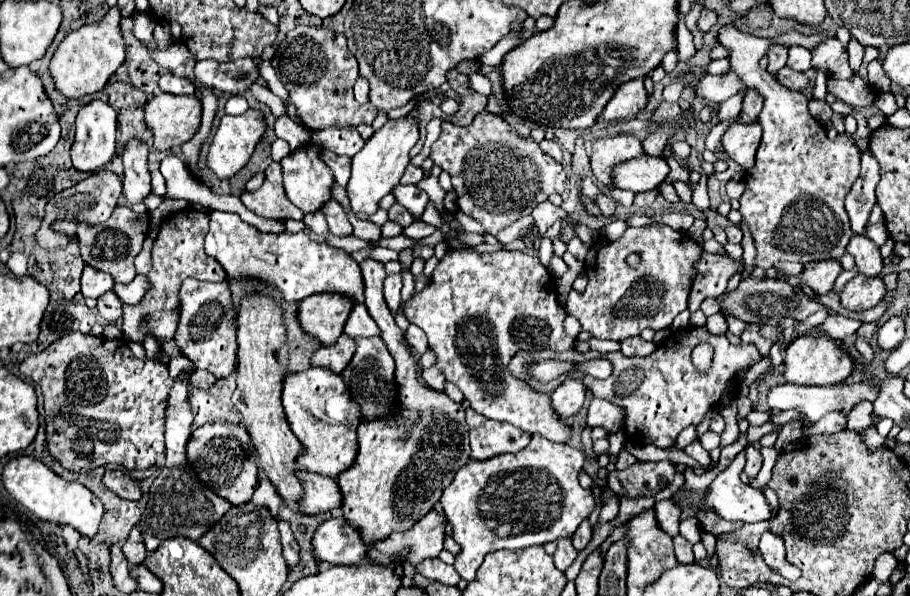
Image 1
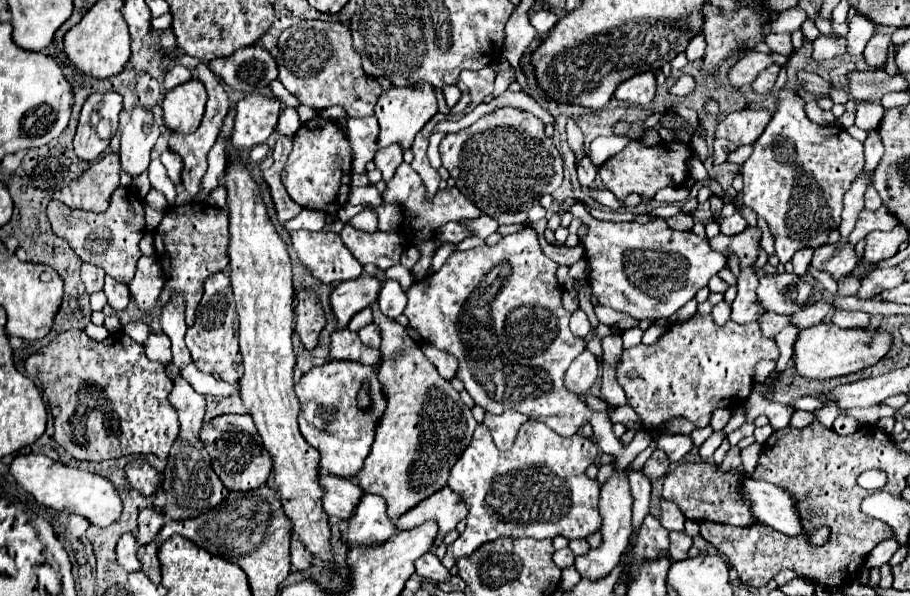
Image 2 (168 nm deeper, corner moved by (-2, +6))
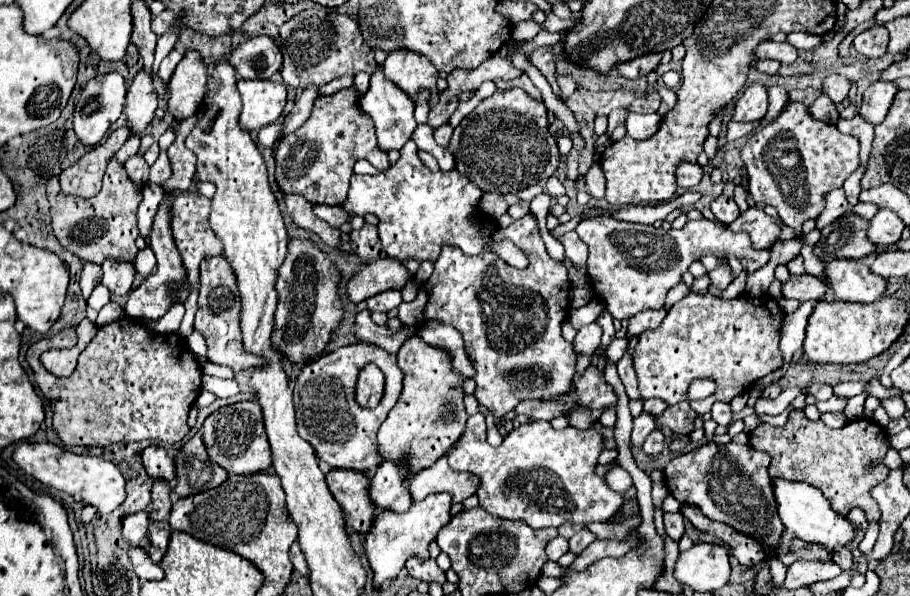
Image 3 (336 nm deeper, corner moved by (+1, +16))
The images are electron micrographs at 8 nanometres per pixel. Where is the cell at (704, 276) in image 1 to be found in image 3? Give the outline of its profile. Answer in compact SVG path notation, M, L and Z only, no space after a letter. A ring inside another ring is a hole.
M748 208L746 212L742 212L738 216L738 220L734 220L730 224L732 232L746 232L752 240L752 246L762 250L768 248L770 244L776 242L780 226L776 220L772 220L768 214L764 214L764 210L758 208Z

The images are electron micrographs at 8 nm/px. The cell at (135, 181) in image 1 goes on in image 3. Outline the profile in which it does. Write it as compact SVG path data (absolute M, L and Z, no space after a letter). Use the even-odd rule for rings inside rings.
M140 70L140 74L134 78L132 86L128 88L126 94L126 106L124 114L128 118L128 128L132 136L142 134L154 120L154 110L156 110L156 92L152 86L152 78Z

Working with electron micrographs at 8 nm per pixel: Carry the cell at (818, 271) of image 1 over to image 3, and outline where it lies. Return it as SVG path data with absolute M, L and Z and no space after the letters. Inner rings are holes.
M848 212L836 224L830 224L822 230L820 240L814 246L814 256L820 260L858 260L876 250L876 246L866 236L868 220Z

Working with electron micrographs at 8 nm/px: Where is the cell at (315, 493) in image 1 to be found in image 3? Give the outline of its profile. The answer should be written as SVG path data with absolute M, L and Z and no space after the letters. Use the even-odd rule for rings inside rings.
M330 470L326 482L342 506L346 526L356 532L368 532L374 520L374 508L368 500L368 478L354 470Z

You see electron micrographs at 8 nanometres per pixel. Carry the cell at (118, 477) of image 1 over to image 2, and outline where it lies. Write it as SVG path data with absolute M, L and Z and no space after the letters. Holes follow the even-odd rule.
M143 458L129 462L125 466L125 472L127 472L129 484L135 490L139 490L143 496L155 494L159 490L159 486L161 486L161 474Z

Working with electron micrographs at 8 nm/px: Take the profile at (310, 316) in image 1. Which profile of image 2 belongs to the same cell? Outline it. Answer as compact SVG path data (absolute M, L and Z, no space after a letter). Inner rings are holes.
M371 276L339 282L331 292L331 304L333 304L333 312L339 328L347 328L349 320L359 310L371 306L377 300L381 288L383 288L383 280L371 278Z

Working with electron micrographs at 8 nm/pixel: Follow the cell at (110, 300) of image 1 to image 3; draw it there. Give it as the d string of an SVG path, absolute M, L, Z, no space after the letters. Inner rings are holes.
M106 260L102 264L102 284L114 294L114 296L124 296L132 288L134 280L134 266L130 262L116 262L116 260Z

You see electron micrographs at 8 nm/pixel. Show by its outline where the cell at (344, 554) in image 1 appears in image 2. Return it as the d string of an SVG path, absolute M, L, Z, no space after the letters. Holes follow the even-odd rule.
M363 494L355 516L349 520L349 530L343 532L343 540L351 546L353 542L381 544L395 534L395 522L387 518L387 502L377 494Z

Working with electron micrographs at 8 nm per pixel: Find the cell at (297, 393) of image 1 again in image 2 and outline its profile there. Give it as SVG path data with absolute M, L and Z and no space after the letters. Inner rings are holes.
M329 360L321 366L315 366L311 368L307 374L303 374L303 378L295 384L295 394L301 402L301 414L299 414L299 430L303 434L303 438L307 440L307 444L311 444L315 450L319 450L321 454L321 468L329 474L335 474L335 476L343 476L343 478L353 478L361 468L363 468L363 462L371 450L371 442L375 440L375 422L379 422L379 418L383 416L383 410L387 408L387 398L383 398L383 386L379 386L379 380L377 380L377 366L365 366L365 364L357 364L357 362L351 362L351 360ZM363 380L369 380L371 384L371 400L373 400L373 406L363 412L357 408L357 392L361 388L361 382ZM329 410L331 414L335 412L337 416L337 426L329 426Z

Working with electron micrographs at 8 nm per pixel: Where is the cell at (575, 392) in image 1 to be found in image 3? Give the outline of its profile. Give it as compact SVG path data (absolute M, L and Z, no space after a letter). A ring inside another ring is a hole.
M596 322L580 328L576 338L574 338L574 352L578 356L582 356L582 354L584 356L594 356L596 348L600 344L600 336L602 336L602 328Z

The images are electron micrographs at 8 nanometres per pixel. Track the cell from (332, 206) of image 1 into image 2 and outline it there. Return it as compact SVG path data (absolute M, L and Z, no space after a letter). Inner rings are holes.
M345 224L343 232L339 234L343 244L351 250L351 254L365 266L373 264L379 270L387 270L395 264L399 264L401 258L401 240L403 248L407 246L407 238L401 236L399 230L393 232L375 232L371 236L369 232L361 232Z

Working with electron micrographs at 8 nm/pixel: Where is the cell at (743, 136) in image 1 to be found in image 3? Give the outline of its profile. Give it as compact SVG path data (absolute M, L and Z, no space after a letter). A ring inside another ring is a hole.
M762 84L746 88L736 100L732 120L734 122L758 122L764 118L768 108L768 90Z

